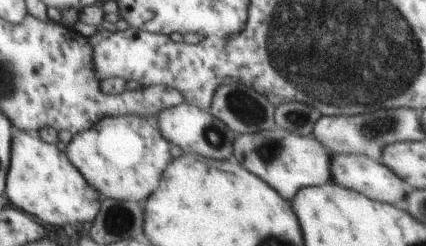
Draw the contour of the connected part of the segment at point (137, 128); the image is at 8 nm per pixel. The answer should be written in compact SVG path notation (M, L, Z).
M135 115L104 117L90 129L72 136L64 151L67 161L81 174L84 182L97 192L100 200L114 199L142 203L157 189L157 178L163 174L163 166L169 162L169 142L162 138L155 117L139 119Z

